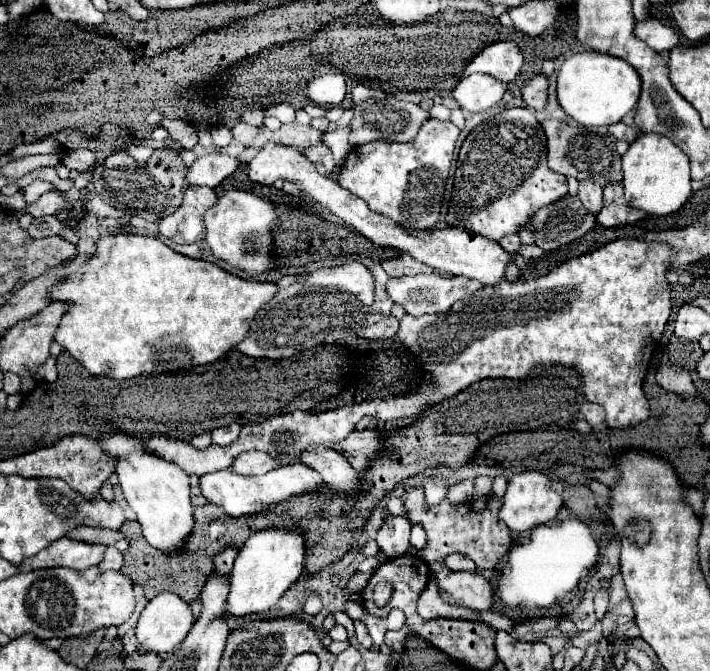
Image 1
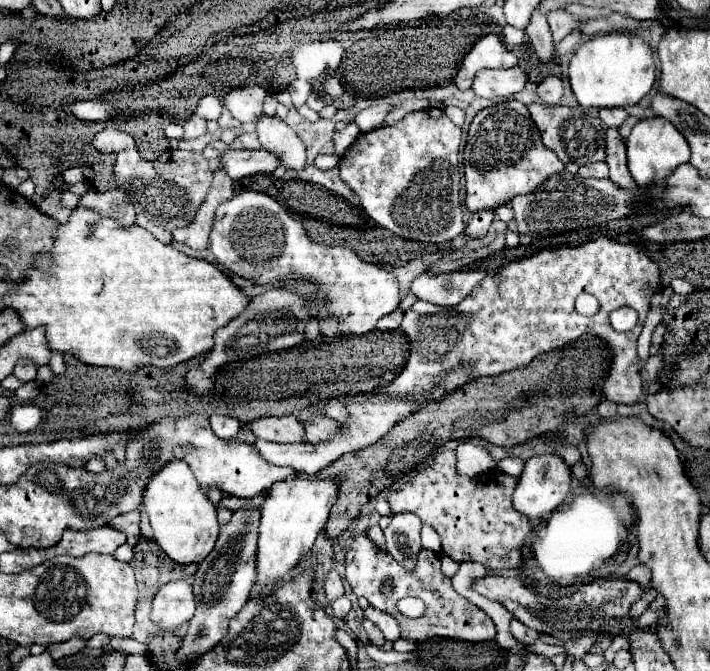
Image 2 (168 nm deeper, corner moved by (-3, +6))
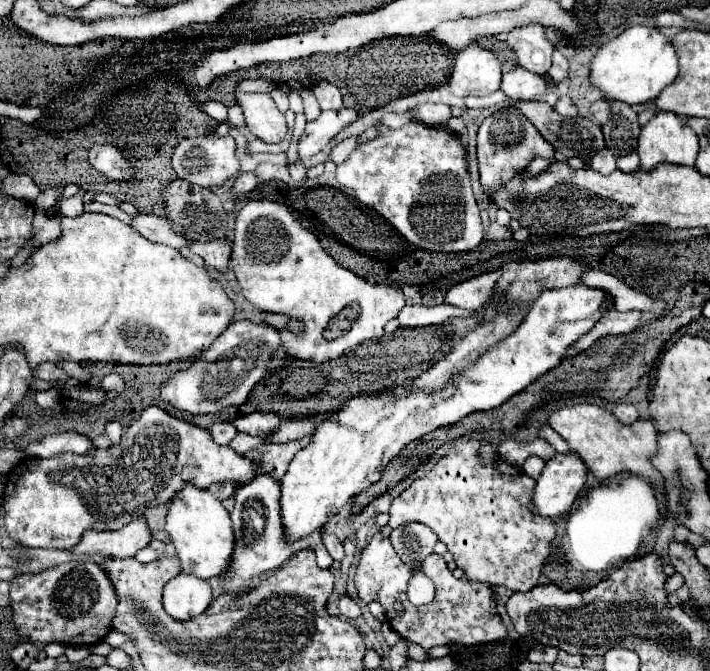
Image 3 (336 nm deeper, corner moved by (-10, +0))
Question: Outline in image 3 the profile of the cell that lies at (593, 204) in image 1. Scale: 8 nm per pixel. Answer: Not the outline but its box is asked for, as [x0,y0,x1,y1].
[590,147,616,175]

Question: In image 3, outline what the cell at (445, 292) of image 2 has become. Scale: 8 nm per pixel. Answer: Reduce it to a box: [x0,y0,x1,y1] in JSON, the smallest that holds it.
[446,271,502,309]

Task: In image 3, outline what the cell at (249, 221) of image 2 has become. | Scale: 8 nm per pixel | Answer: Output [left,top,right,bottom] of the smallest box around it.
[230,201,404,363]

